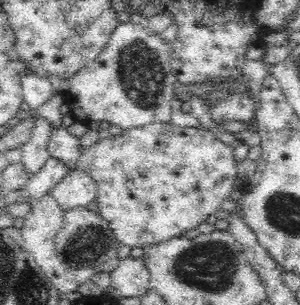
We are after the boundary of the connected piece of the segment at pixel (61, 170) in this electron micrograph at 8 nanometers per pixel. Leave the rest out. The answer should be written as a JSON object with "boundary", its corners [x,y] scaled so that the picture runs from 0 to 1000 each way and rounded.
{"boundary":[[[163,511],[147,548],[113,580],[103,580],[97,600],[63,630],[67,656],[93,659],[100,649],[140,646],[147,636],[167,633],[223,567],[227,551],[213,544],[213,534]]]}

